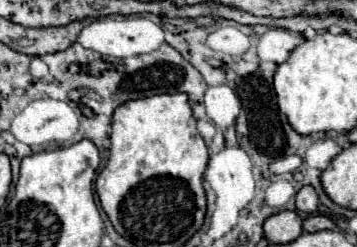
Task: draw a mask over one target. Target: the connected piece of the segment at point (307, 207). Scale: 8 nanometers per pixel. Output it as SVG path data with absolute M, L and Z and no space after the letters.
M303 186L299 192L297 192L297 200L295 200L295 206L299 212L307 212L307 214L313 214L319 206L319 198L313 190L313 186Z

